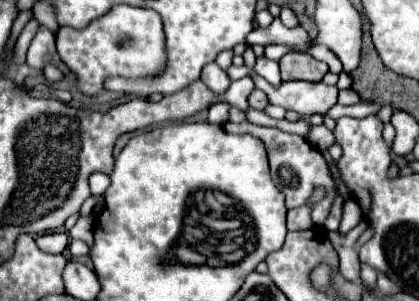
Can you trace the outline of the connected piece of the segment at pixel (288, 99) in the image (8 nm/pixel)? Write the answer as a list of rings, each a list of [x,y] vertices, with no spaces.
[[[251,73],[255,86],[263,90],[269,98],[269,104],[281,106],[285,110],[293,110],[301,116],[327,114],[337,104],[337,88],[327,86],[323,82],[281,82],[279,86],[271,86],[265,78]]]

